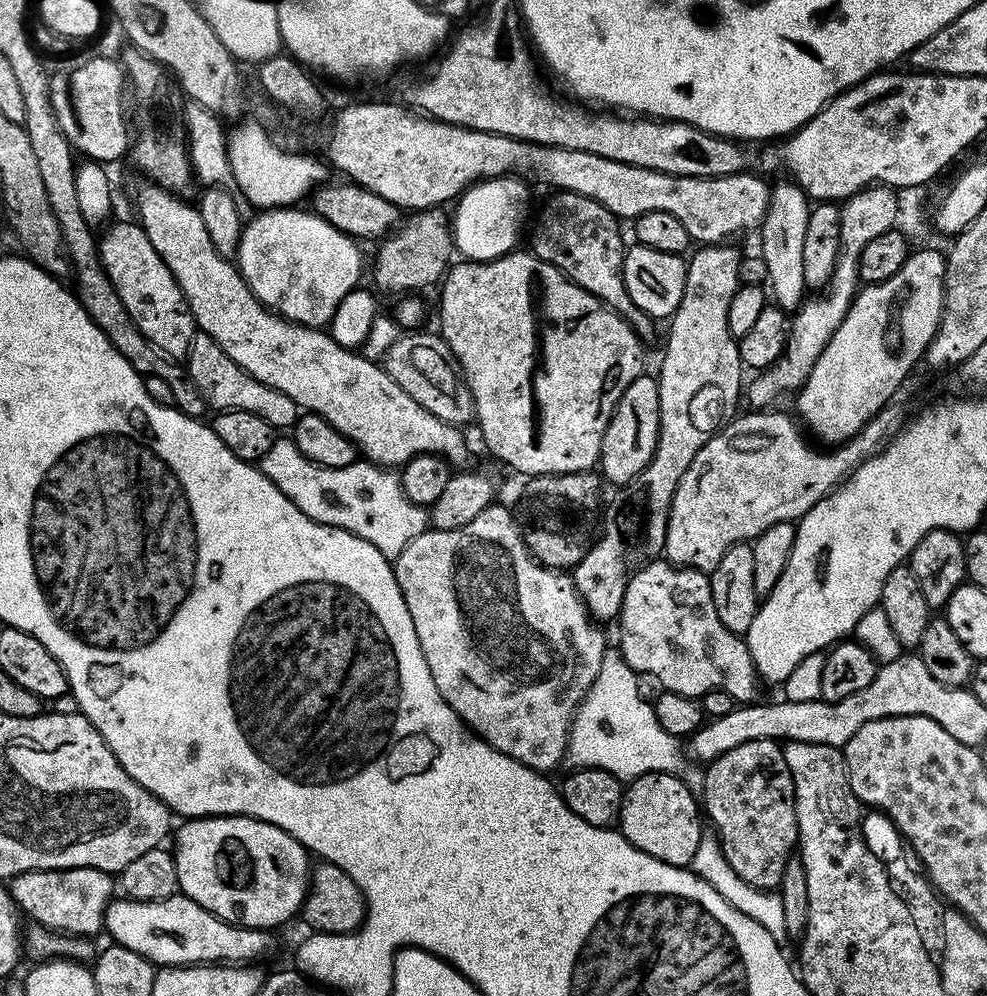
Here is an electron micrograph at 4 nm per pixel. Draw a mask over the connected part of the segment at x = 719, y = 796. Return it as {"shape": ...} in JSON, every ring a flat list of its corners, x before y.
{"shape":[[755,740,754,742,742,742,742,746,734,746,734,750,726,750,726,754,722,754,718,759,713,760,711,764,703,769,704,774,704,791,702,793,702,808,712,819,712,824,716,827,714,832,715,839,720,841,720,849,726,858,726,862,730,866,730,870,734,870,734,874,738,874,738,878,742,878,742,882,746,882,755,888,763,888,765,890,779,889,782,882,784,864,787,863,790,856,797,851,798,837,800,831,796,825,796,787,792,781,790,770,786,766,786,758,784,757,783,747,775,740]]}

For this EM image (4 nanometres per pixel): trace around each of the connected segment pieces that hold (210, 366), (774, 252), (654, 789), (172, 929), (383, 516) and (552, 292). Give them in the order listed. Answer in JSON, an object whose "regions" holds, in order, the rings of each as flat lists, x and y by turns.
{"regions":[[[197,331,192,340,186,357,186,367,205,401,211,407,213,404,213,409,225,412,250,410,250,414,258,414,258,418,266,418,266,422,270,422,270,426,274,426,277,430,291,429,297,416,301,415,300,405,295,404,286,394,282,394,282,390,274,390,258,382,258,378,254,378,246,370,242,370,242,366,233,362,222,350,222,346,214,342,214,338,210,338,202,331]],[[787,183,780,188,780,220,768,218,762,225,762,233,764,232,762,255,768,261,768,280,770,285,772,284,773,294,776,295,775,303,783,308,785,313,792,314,806,299,806,285,802,274,802,245,806,242,810,200,804,195,799,184]],[[659,771,639,773,625,787,618,830,634,847,650,854,650,858,686,868,691,865,694,854,698,854,702,839,702,808,679,775,671,776,668,772]],[[177,894,170,898,142,902,127,898,113,899,104,912,103,931,109,932,115,943,121,944,126,950,134,950,142,958,146,958,154,966,187,966,190,964,239,964,247,965,256,962,259,956,264,956,271,946,272,940,263,928,241,928,238,924,230,924,221,920,212,912,206,911,198,902,188,896]],[[278,438,258,461,258,467,306,518,346,530,373,544,386,557,399,556,415,536,429,527,429,513,406,498,399,475,379,464,357,462,345,468,323,468,310,462,291,438]],[[513,250,497,260,487,262,458,262,448,268,442,280,444,289,440,292,440,328,439,335,450,346,455,363,472,391,472,401,476,407,475,423,480,423,480,436,484,444,504,464,509,464,516,472,525,472,525,477,549,476,550,474,570,474,571,472,587,472,597,467,602,438,606,434,606,426,630,382,645,371,640,359,644,356,641,337,637,336,635,328,628,323,623,315,620,316,597,296,591,296,584,288,579,288,573,280,568,279,542,258,538,258,531,250]]]}

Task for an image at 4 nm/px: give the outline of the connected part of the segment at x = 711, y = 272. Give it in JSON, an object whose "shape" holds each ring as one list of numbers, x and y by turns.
{"shape":[[713,244,691,253,686,290,682,290,682,302,670,318,672,325,660,360,660,433,652,460,617,491,620,493,609,502,608,509,606,504,604,533,582,562,571,569,572,583,593,621,615,621,619,617,628,577,664,551,670,506,682,474,690,470,694,454,737,415,736,403,742,400,742,365,737,337,730,334,730,302,742,287,742,252,732,247,736,246]]}

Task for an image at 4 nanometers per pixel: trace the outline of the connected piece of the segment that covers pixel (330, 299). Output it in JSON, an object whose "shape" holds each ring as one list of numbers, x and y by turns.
{"shape":[[289,206,264,210,255,215,251,222,243,225,240,247,234,253,234,260,240,275,266,308,272,309,286,320,320,330,333,323,342,300,351,292,357,291,359,284,356,283,364,272,364,256,360,253,361,245,353,237,339,232,315,212,299,212,300,210,299,207]]}

